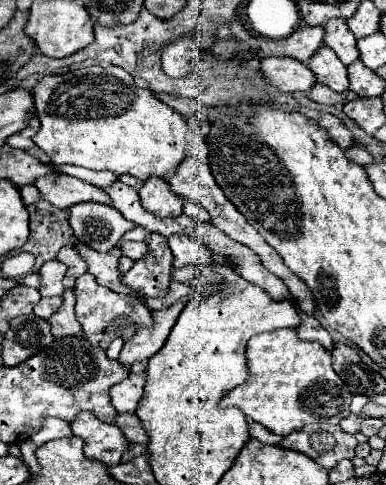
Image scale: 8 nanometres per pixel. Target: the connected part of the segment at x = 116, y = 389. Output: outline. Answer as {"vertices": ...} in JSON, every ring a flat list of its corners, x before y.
{"vertices":[[130,375,110,389,112,405,116,407,118,413,136,413,138,403,142,401,144,395,144,383,146,383,144,375]]}

